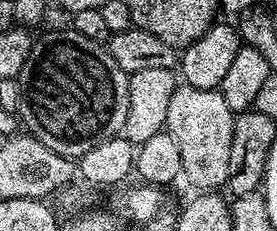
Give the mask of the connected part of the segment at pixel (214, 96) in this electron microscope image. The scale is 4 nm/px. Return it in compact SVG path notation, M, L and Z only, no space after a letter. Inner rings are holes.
M181 83L175 95L171 95L165 129L179 146L181 177L189 180L194 190L217 191L228 186L234 116L231 107L227 107L227 99L223 99L216 89L200 89Z

